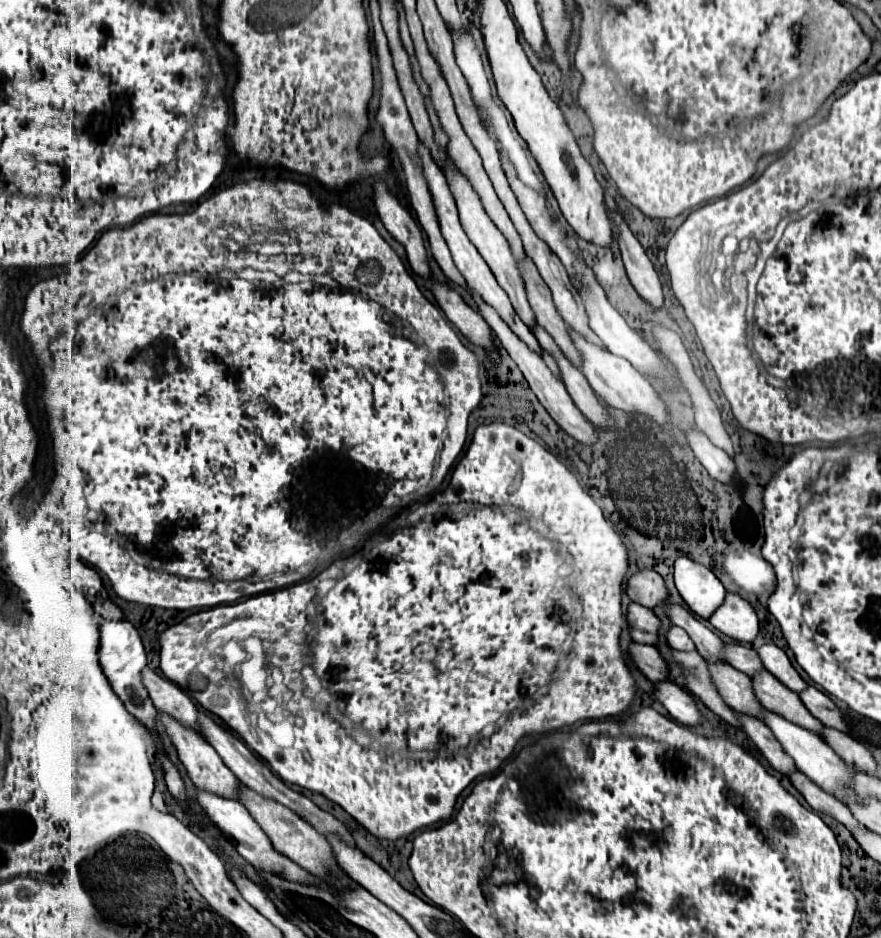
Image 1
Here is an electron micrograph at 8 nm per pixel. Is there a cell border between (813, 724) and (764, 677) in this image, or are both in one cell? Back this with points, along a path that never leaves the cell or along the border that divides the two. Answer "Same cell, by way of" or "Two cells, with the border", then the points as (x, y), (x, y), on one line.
Same cell, by way of (788, 701)

